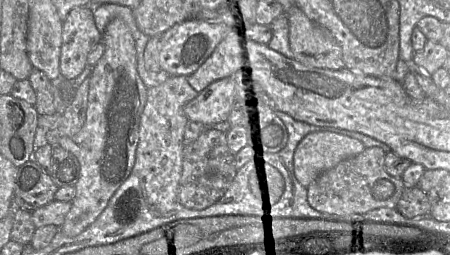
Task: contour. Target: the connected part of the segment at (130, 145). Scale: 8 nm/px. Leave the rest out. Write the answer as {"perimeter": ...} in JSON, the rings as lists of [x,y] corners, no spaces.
{"perimeter":[[[118,18],[111,20],[101,42],[105,51],[90,76],[85,123],[77,134],[58,141],[58,145],[75,155],[80,164],[72,206],[60,227],[68,237],[79,235],[91,225],[130,176],[135,164],[141,115],[147,100],[148,88],[138,74],[135,40],[127,25]]]}

